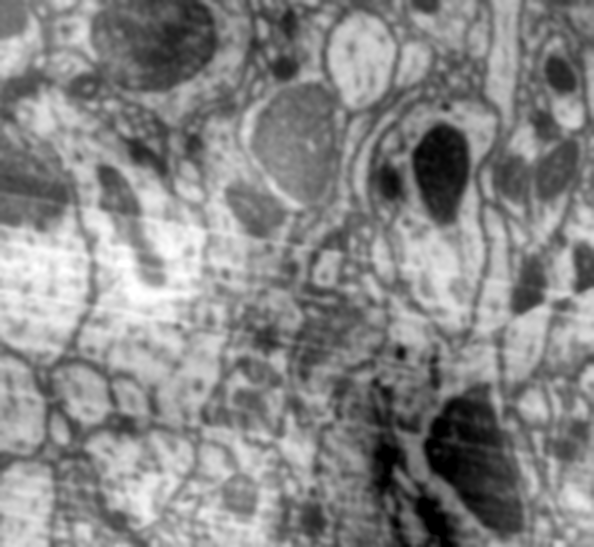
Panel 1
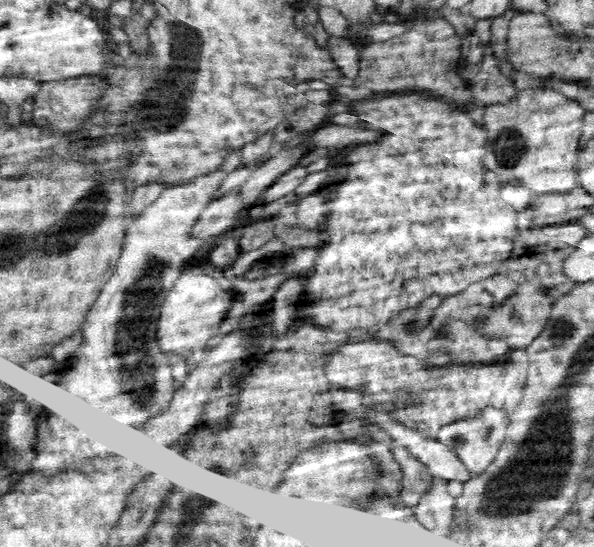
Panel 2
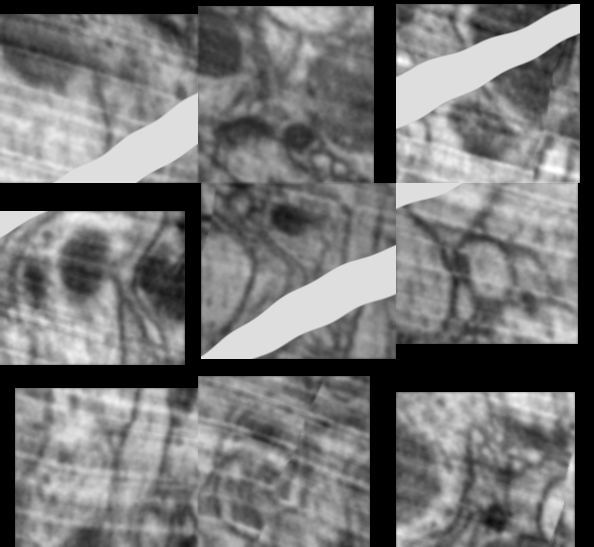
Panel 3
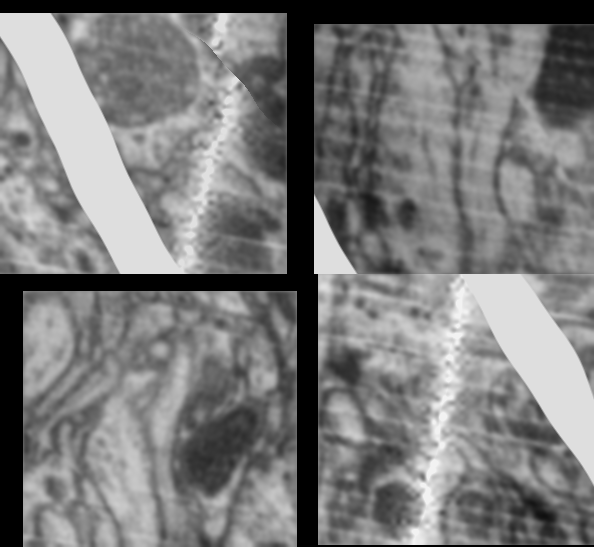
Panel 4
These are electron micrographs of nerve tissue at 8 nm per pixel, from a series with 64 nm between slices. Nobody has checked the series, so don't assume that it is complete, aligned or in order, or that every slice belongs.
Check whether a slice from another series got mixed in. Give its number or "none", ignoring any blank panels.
2

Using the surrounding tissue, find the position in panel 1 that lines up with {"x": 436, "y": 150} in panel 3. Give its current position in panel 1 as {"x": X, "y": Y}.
{"x": 214, "y": 236}

